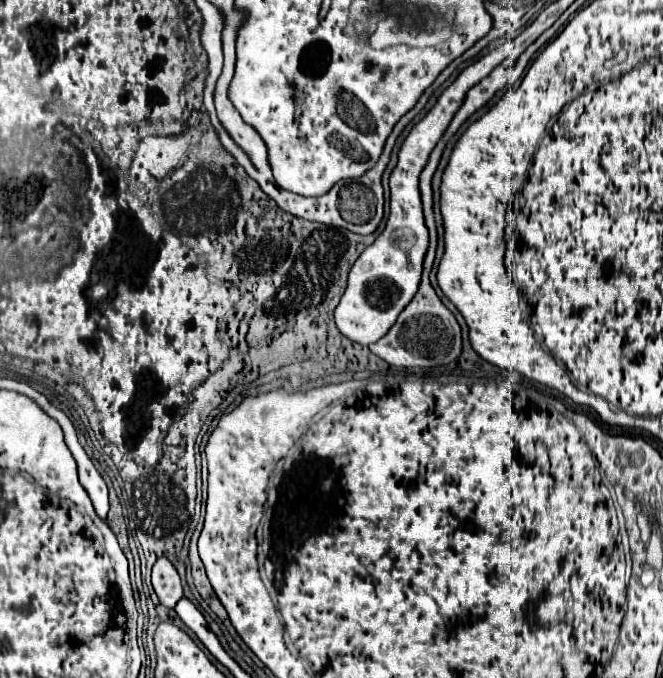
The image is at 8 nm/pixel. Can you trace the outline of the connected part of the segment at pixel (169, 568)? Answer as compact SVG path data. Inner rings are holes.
M160 557L151 571L151 582L154 591L164 607L174 607L182 599L182 585L180 585L180 575L174 569L174 565L166 559Z

